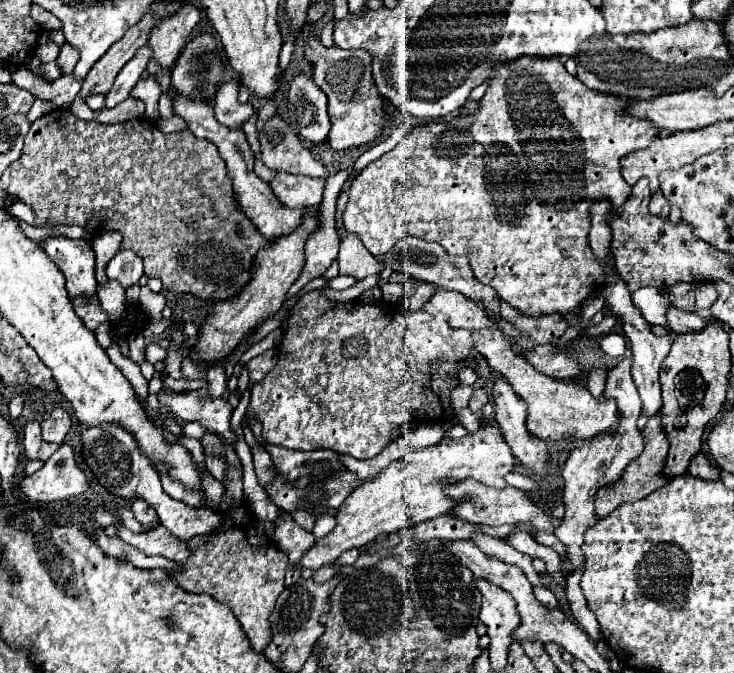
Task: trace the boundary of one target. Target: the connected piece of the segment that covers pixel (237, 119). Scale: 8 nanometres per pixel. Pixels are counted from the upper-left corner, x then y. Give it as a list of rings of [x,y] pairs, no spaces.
[[[230,80],[220,86],[216,98],[214,98],[214,112],[216,118],[228,126],[228,128],[238,128],[242,130],[244,122],[254,114],[254,108],[250,104],[240,104],[238,102],[238,80]]]

